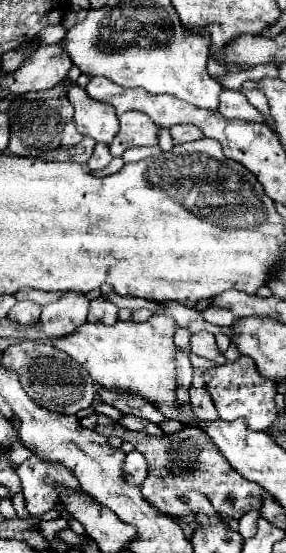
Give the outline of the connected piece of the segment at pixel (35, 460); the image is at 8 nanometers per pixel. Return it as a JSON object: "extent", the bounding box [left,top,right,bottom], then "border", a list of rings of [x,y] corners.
{"extent":[17,455,80,517],"border":[[[31,455],[27,461],[23,461],[17,467],[17,475],[23,485],[23,495],[27,499],[27,511],[35,517],[43,511],[53,509],[57,501],[55,489],[49,485],[49,481],[59,481],[61,485],[67,485],[69,489],[79,489],[80,484],[67,467],[59,463],[47,463],[47,459],[39,459],[39,455]]]}

